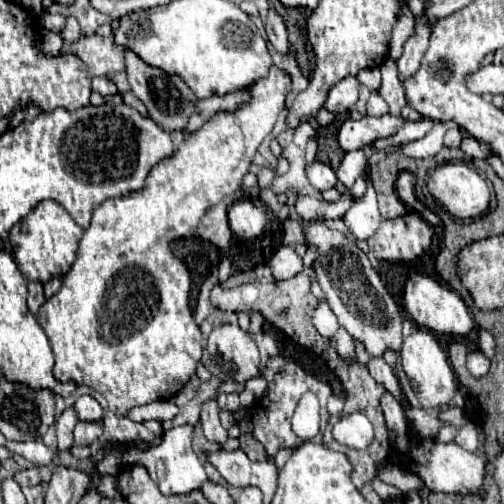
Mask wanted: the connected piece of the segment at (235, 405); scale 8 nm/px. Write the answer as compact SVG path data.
M219 394L217 396L217 402L219 402L219 408L221 410L229 410L229 412L237 412L239 410L239 394Z

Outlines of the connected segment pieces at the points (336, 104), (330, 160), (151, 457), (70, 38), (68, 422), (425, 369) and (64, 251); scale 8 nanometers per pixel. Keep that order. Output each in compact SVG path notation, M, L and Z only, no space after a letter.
M347 76L331 88L325 108L335 114L347 112L357 102L357 98L359 98L359 80L355 76Z
M331 124L327 128L317 128L317 136L319 136L319 154L317 158L325 164L331 164L331 168L335 170L343 158L343 150L335 138L335 132L337 132L337 126Z
M183 424L167 430L163 434L163 442L159 446L153 446L147 452L141 450L129 450L123 454L123 466L129 464L143 464L149 470L149 476L159 486L163 494L189 494L193 490L199 490L201 484L207 480L205 468L199 466L199 460L195 452L191 450L191 438L193 438L193 424Z
M69 16L67 22L65 22L65 28L59 32L59 36L65 40L65 42L77 42L81 38L81 30L79 30L79 22Z
M67 408L61 418L57 420L57 440L59 440L59 448L71 448L73 446L73 428L77 424L77 414L73 412L73 408Z
M413 330L401 348L401 366L409 378L409 384L423 408L439 408L449 404L457 392L457 378L449 364L447 350L439 344L437 336L429 330Z
M43 200L27 214L21 222L17 222L9 232L9 242L13 248L15 262L21 274L27 280L47 282L51 276L63 276L71 268L77 252L77 242L83 236L83 228L75 224L75 220L63 210L63 206L55 200Z

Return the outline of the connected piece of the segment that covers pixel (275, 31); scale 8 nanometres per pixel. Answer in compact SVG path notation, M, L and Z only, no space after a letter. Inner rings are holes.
M269 8L269 12L267 12L265 30L267 30L269 42L271 42L279 52L287 52L287 50L289 50L287 28L285 28L285 22L283 22L283 18L277 14L275 8Z

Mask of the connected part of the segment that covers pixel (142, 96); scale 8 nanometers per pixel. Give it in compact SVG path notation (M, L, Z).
M125 48L125 66L127 66L127 78L131 84L133 94L145 104L149 118L153 118L159 126L163 126L167 132L171 130L183 130L189 116L195 112L195 94L191 88L177 76L171 76L159 68L153 68L145 64L133 50Z

